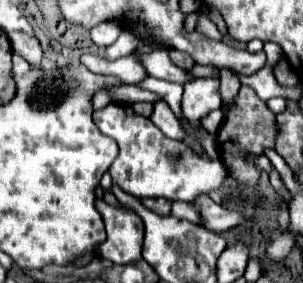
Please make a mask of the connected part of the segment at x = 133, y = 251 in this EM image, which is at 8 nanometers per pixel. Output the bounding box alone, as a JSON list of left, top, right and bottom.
[96,199,144,265]

